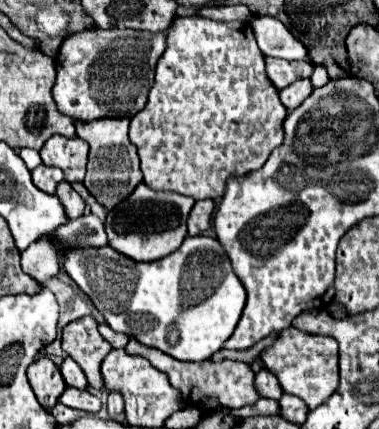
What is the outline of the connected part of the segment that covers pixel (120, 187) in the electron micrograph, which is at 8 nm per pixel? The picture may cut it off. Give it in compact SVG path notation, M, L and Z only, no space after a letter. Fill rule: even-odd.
M99 118L95 122L75 122L75 128L77 128L77 136L91 146L87 176L83 184L101 206L111 210L123 198L127 198L135 190L135 186L143 180L143 174L139 170L137 148L135 144L131 144L127 136L129 120L127 118Z

